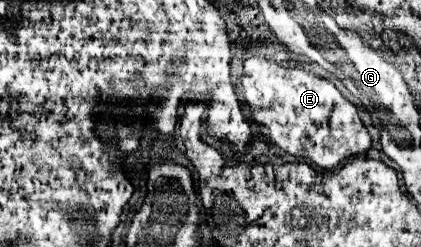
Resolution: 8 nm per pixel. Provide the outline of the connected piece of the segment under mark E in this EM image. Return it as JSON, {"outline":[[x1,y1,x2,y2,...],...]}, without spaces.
{"outline":[[250,57,244,63,244,75,242,75,242,89,244,89,244,101,251,109,252,117,270,129,270,139,288,155,310,161,320,169,334,169,342,161,364,157,364,153,370,149,370,133,361,121,358,108,354,103,344,99,340,91,326,79,320,79,312,73,306,73,302,69,284,69,278,67,266,59]]}

